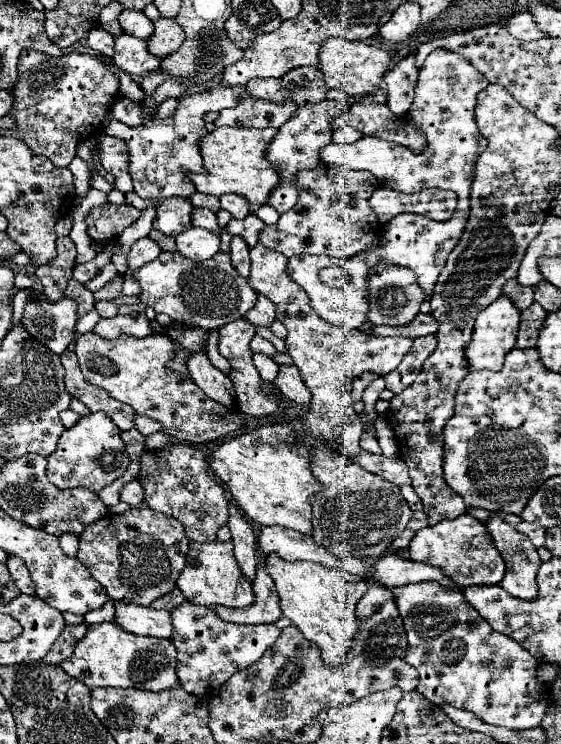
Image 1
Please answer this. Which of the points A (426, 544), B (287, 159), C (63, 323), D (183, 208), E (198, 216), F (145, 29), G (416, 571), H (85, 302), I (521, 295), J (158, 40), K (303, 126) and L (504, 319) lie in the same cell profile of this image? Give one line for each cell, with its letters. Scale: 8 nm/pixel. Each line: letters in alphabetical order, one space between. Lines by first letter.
A
B K
C
D
E
F
G
H
I
J
L

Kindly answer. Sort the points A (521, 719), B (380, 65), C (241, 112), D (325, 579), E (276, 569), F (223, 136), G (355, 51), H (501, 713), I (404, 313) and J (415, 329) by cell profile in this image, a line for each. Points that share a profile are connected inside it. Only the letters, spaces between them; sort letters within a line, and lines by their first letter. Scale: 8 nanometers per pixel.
A H
B G
C
D E
F
I
J

